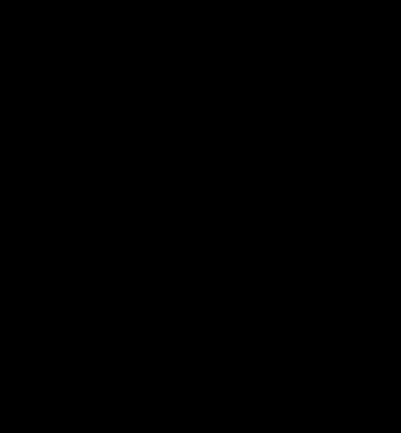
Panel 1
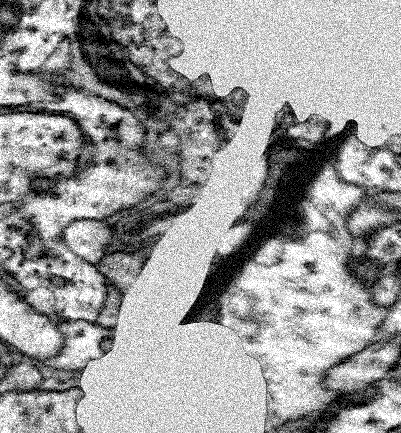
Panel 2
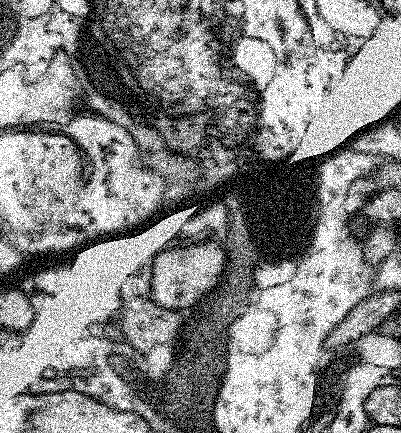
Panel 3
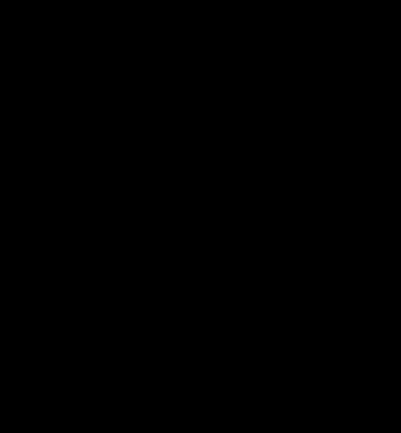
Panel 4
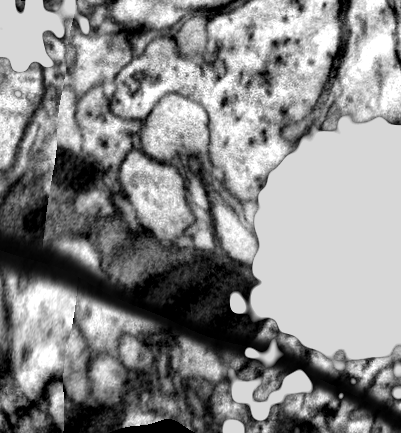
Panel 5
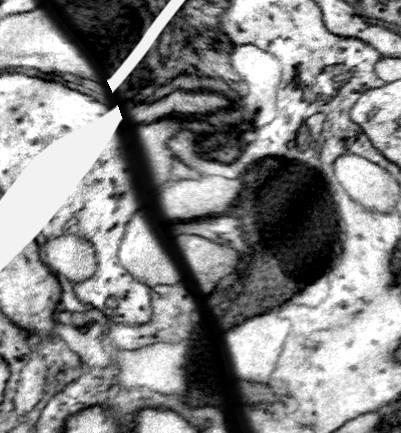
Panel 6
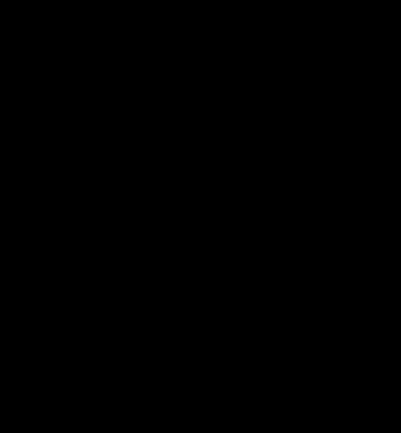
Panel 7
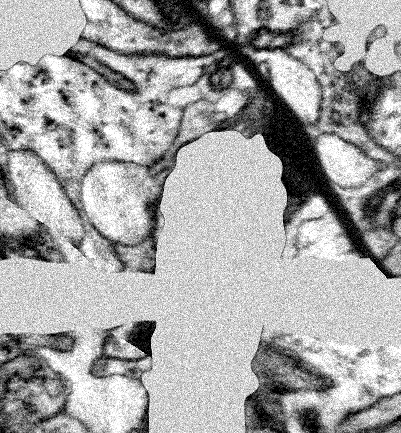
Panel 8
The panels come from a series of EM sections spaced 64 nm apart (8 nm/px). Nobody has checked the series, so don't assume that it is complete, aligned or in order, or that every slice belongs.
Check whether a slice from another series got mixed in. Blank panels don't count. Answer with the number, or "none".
none

